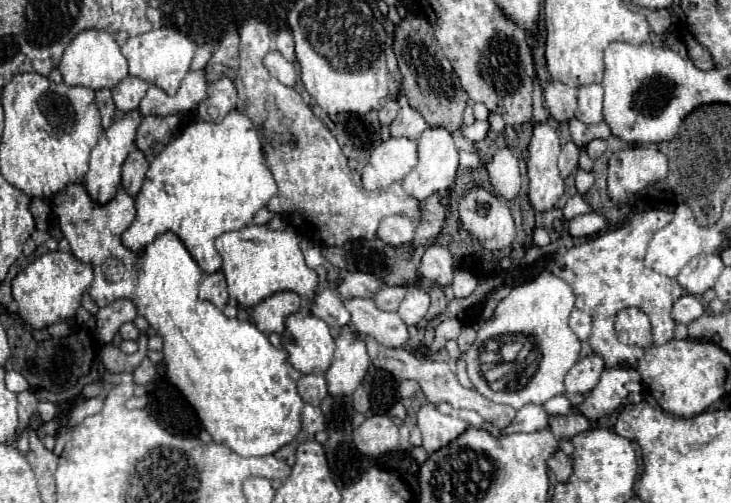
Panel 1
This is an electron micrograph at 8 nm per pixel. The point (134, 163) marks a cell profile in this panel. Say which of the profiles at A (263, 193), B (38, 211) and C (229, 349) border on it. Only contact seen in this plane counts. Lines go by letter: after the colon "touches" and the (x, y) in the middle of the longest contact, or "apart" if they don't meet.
A: touches (144, 180)
B: apart
C: touches (127, 192)

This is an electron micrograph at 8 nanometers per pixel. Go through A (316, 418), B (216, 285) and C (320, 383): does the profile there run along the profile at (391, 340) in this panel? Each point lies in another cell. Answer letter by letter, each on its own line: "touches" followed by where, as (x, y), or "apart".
A: apart
B: apart
C: apart

